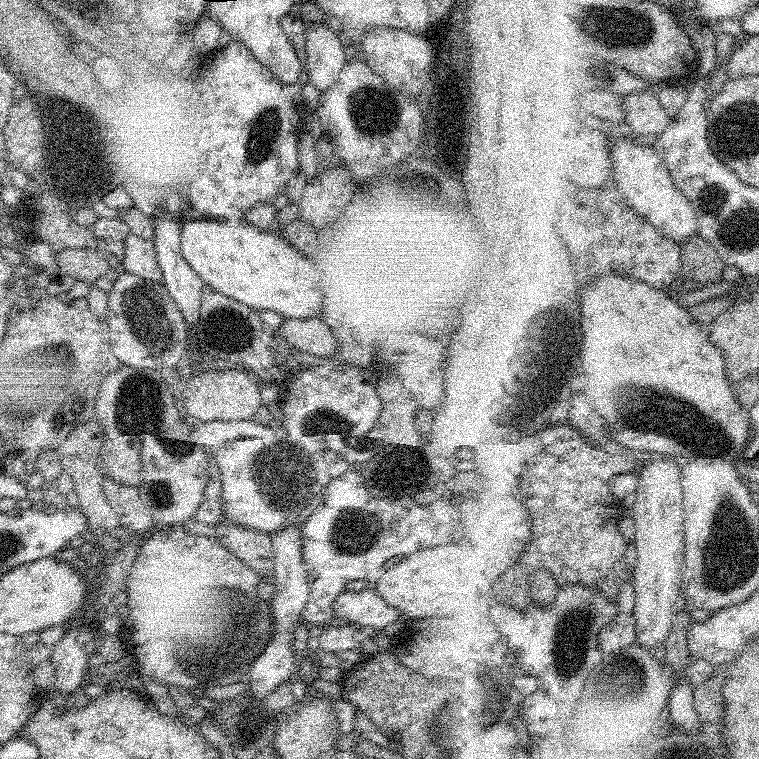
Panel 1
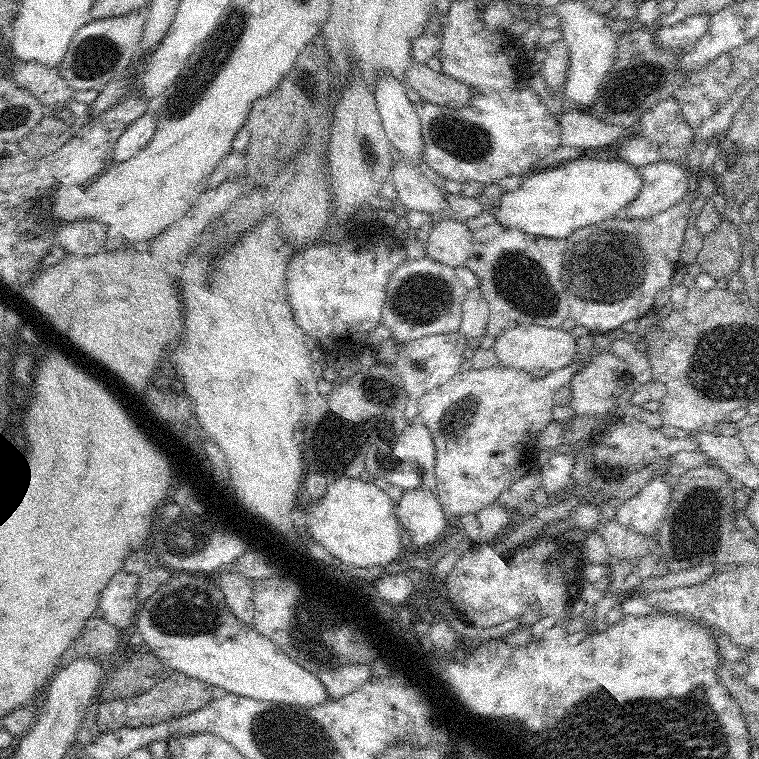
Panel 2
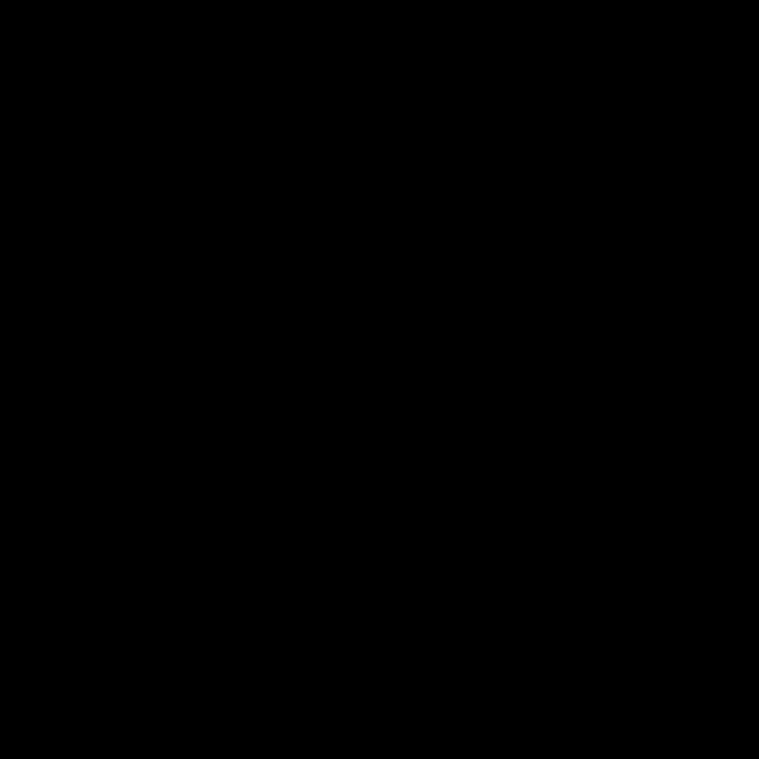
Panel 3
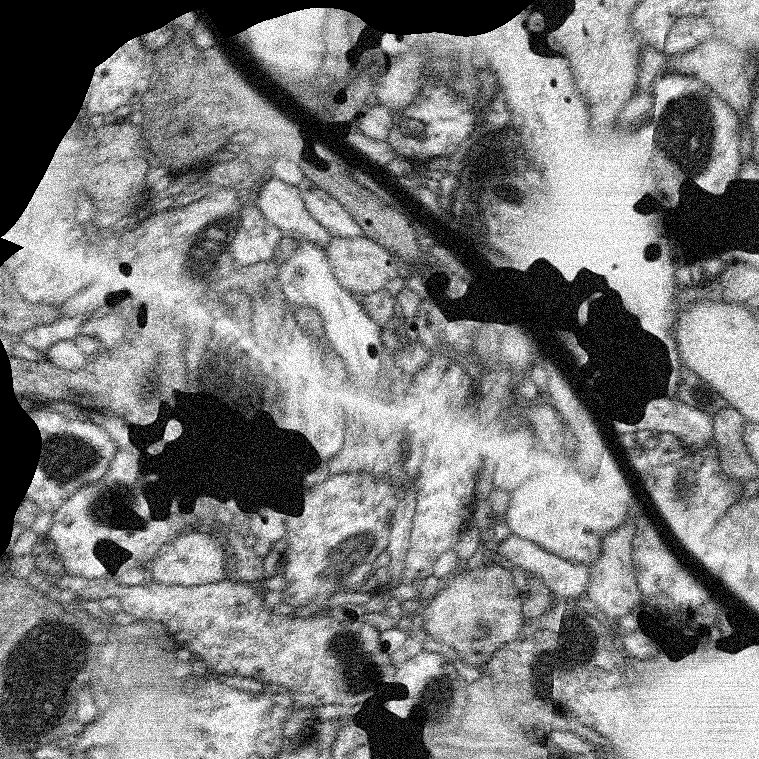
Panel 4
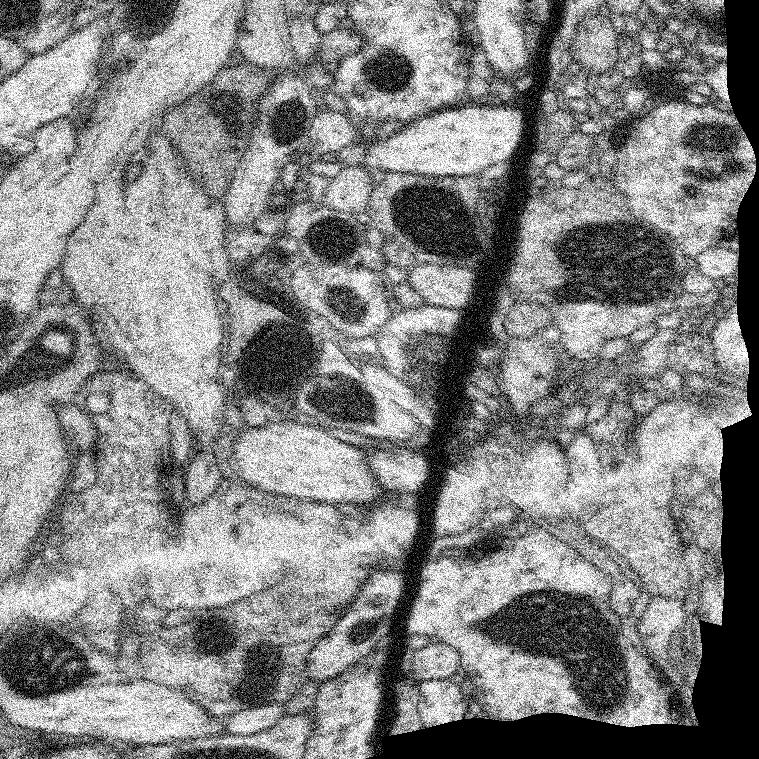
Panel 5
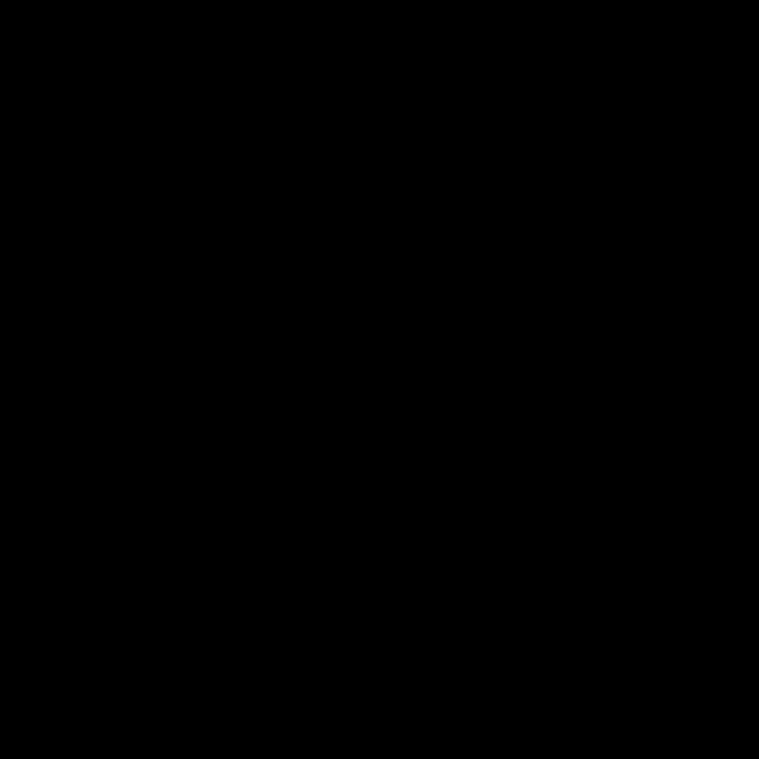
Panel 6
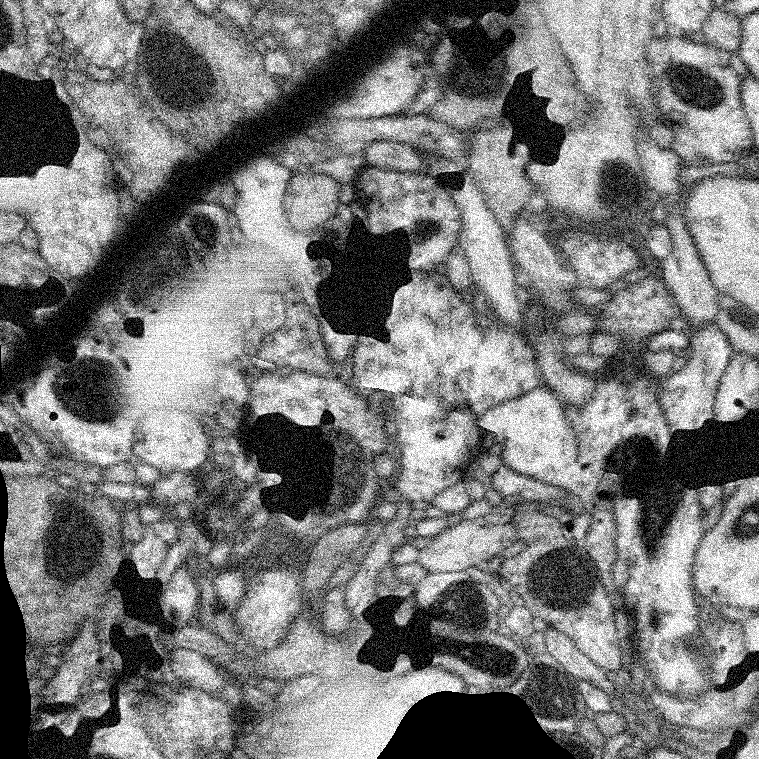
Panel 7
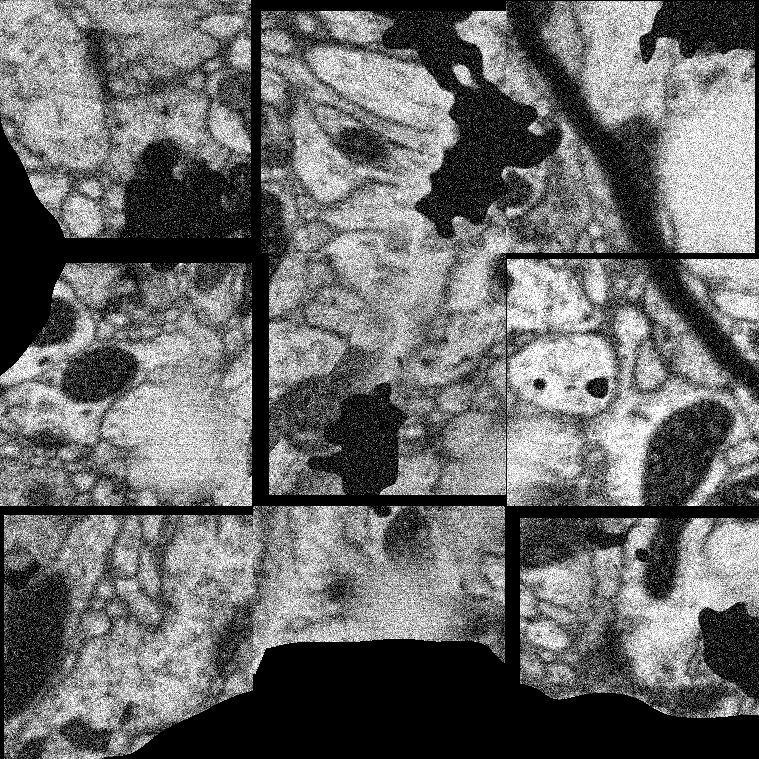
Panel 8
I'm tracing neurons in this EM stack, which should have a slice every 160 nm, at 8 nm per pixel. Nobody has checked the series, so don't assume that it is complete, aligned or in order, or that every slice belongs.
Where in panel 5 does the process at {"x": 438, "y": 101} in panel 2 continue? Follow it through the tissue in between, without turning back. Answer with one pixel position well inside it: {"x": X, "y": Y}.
{"x": 336, "y": 44}

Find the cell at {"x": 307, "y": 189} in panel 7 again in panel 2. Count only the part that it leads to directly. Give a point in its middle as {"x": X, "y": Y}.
{"x": 549, "y": 349}

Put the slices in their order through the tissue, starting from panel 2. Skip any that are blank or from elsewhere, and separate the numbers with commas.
2, 5, 1, 8, 7, 4

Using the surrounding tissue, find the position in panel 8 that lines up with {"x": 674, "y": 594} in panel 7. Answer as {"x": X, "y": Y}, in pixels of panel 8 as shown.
{"x": 700, "y": 544}

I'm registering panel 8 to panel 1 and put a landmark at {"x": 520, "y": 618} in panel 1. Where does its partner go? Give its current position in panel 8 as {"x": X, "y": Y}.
{"x": 619, "y": 437}

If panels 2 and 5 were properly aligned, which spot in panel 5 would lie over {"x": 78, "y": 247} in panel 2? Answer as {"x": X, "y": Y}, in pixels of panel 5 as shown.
{"x": 35, "y": 289}

